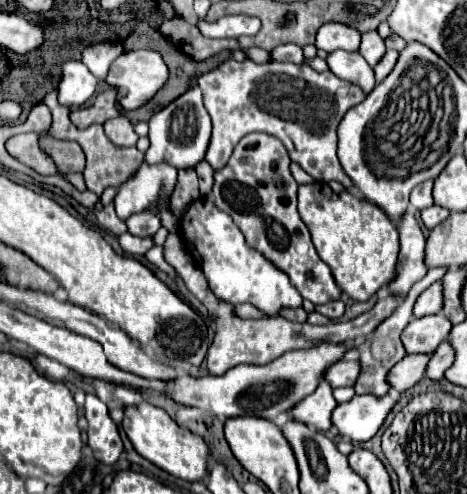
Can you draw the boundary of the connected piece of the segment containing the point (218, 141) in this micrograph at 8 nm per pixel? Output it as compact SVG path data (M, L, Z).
M230 58L198 76L198 86L214 126L205 155L214 170L220 170L228 162L236 144L246 134L264 132L276 136L286 146L290 160L300 164L314 180L336 180L346 188L352 186L336 156L336 126L348 108L366 98L356 84L340 80L330 70L316 72L306 64L256 64L252 60L236 62Z

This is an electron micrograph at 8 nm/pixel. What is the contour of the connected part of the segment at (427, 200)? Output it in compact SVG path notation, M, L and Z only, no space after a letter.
M426 180L424 184L418 184L418 186L412 190L412 194L410 194L410 204L412 204L418 212L434 204L434 200L432 200L432 180Z

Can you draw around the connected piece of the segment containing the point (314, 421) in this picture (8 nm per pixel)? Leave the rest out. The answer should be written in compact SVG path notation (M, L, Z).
M320 382L312 394L308 394L304 400L300 400L300 404L290 408L288 418L302 422L306 426L314 426L320 432L328 432L332 426L330 424L332 408L336 408L332 388Z

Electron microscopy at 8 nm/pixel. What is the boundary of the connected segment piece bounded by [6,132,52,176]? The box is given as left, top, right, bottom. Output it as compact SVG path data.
M28 132L28 134L16 134L6 142L6 150L10 156L14 156L18 162L30 166L38 174L52 174L52 172L42 172L42 166L50 166L52 158L42 150L40 146L40 134L38 132Z

